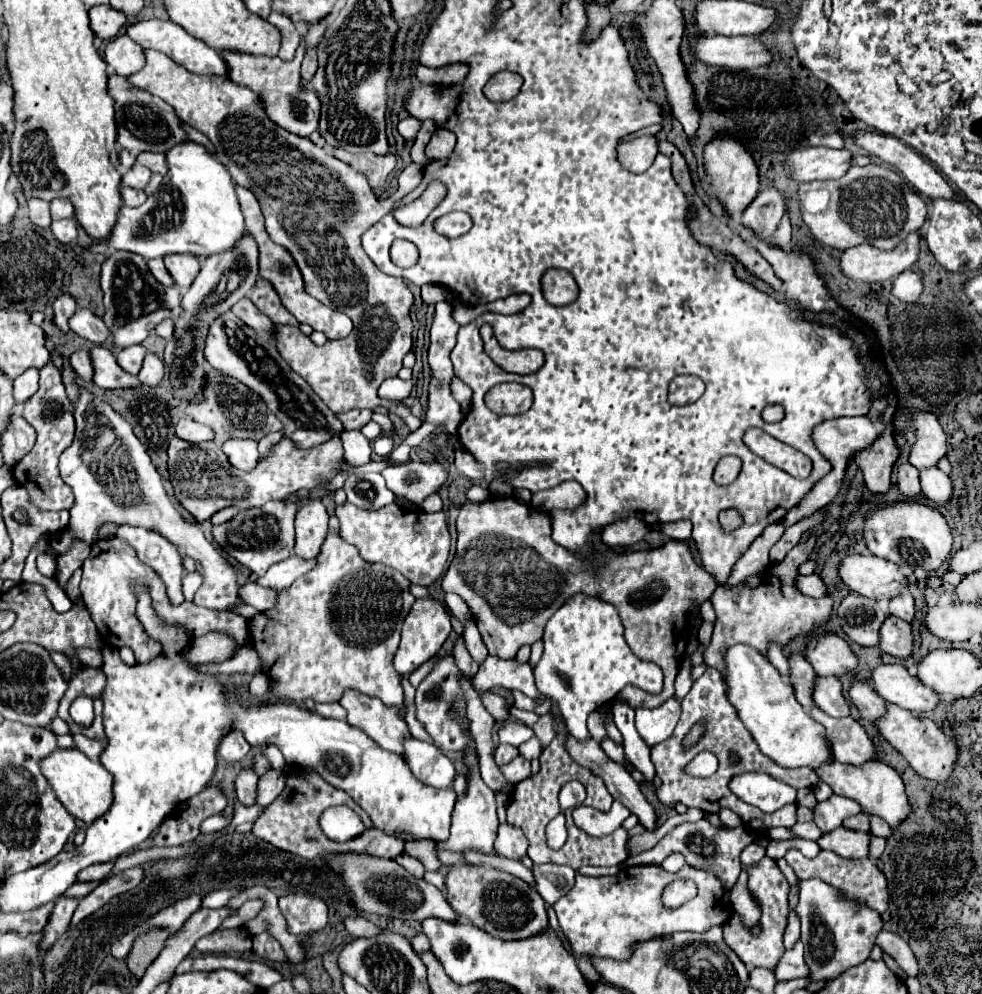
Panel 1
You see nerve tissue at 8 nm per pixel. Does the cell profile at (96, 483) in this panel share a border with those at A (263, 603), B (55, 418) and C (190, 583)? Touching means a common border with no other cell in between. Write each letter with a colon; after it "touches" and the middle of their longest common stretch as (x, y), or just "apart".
A: touches (239, 592)
B: touches (61, 455)
C: touches (200, 588)

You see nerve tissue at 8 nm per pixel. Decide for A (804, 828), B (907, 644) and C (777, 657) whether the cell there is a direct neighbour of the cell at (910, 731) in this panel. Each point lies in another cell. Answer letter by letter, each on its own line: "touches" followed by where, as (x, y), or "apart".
A: apart
B: apart
C: apart

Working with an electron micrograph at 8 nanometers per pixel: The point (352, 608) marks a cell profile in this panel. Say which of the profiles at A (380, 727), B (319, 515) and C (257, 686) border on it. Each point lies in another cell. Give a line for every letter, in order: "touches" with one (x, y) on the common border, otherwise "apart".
A: touches (373, 696)
B: touches (322, 544)
C: touches (268, 680)

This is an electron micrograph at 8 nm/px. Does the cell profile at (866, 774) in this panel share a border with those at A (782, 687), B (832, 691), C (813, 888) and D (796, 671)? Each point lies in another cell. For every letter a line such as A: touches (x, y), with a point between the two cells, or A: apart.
A: touches (825, 764)
B: apart
C: apart
D: apart

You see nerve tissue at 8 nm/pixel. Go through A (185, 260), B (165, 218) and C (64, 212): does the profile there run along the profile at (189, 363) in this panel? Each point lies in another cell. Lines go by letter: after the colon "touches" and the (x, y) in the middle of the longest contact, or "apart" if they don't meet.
A: touches (195, 277)
B: touches (224, 250)
C: apart

